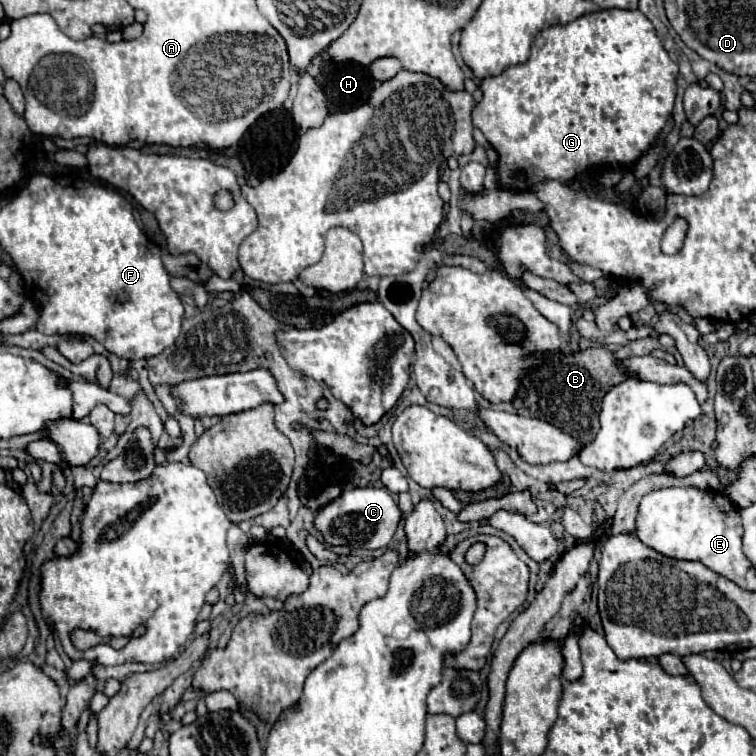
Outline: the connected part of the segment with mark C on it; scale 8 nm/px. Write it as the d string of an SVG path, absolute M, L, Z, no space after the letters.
M354 488L342 492L334 502L328 506L320 508L316 512L316 528L322 532L324 540L332 546L354 546L354 548L366 548L366 550L376 550L388 546L392 540L398 522L402 520L402 510L390 496L386 488Z

